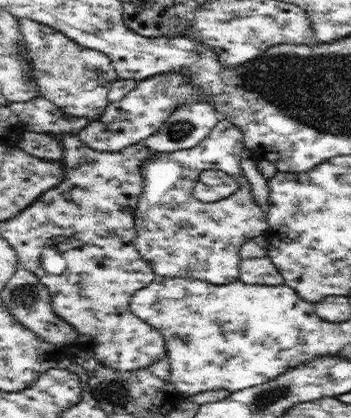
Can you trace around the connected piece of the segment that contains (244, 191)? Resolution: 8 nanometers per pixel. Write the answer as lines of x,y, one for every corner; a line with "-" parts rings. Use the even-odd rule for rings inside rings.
215,117
211,133
201,139
191,149
179,149
173,153
151,153
143,165
143,193
139,195
137,209
135,209
135,249
141,253
145,263
153,269
157,277
185,277
185,279
201,279
213,285
229,285
239,279
239,265
241,265
241,245
249,239
263,235
267,231
267,215
265,211
253,201
251,187
241,169
243,157
243,133
227,119
-
205,169
223,171
239,179
239,191
225,197
223,201
203,203
193,195
193,187
199,181
199,173

